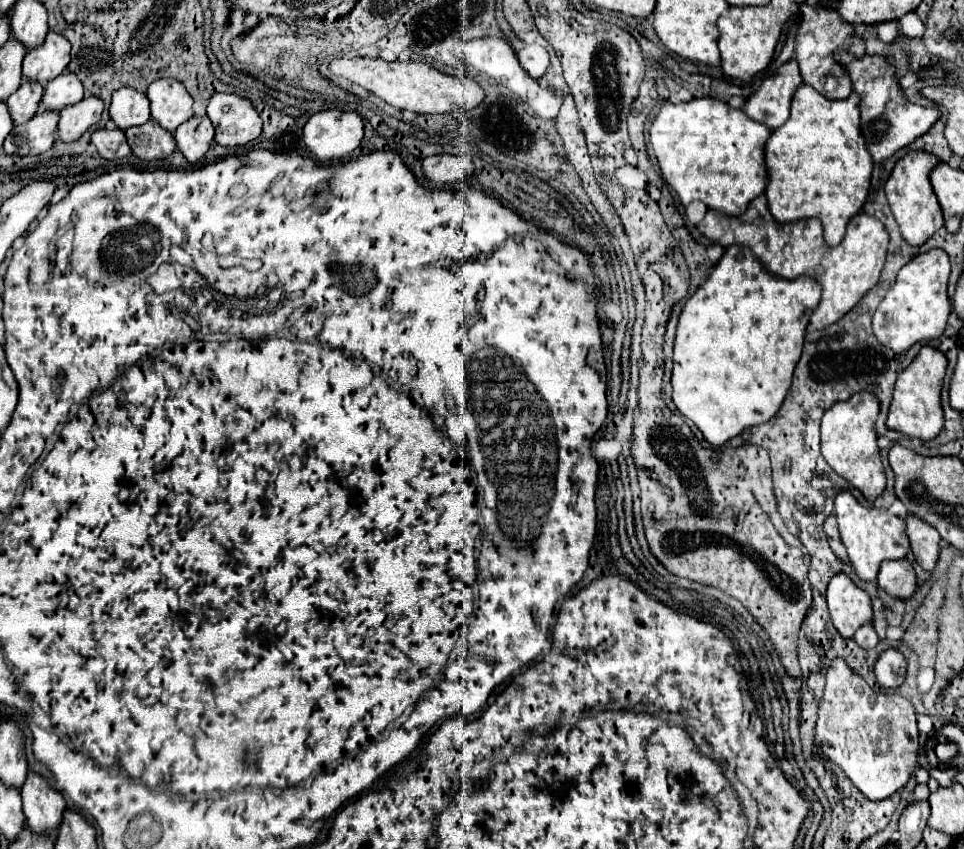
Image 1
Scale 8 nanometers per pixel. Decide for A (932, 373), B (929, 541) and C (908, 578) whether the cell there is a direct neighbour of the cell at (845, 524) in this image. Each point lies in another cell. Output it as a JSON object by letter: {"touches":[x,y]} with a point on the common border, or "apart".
{"A":"apart","B":{"touches":[906,534]},"C":{"touches":[882,562]}}

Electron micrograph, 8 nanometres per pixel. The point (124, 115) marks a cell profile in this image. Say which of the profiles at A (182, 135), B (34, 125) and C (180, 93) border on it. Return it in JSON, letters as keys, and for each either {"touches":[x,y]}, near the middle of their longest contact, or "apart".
{"A":"apart","B":"apart","C":{"touches":[149,105]}}

